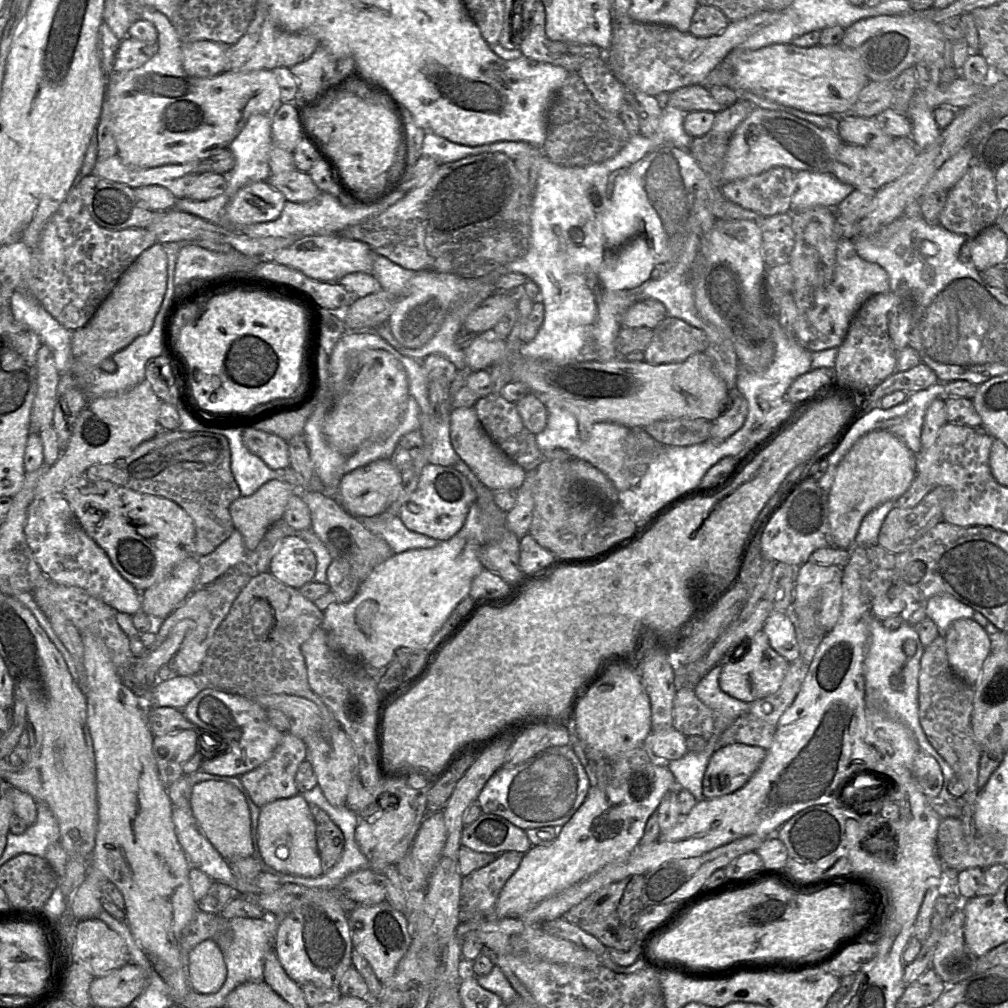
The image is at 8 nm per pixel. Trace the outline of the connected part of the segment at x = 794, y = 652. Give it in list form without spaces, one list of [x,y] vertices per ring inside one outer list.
[[[773,611],[763,625],[772,648],[789,663],[800,658],[795,627],[786,612]]]

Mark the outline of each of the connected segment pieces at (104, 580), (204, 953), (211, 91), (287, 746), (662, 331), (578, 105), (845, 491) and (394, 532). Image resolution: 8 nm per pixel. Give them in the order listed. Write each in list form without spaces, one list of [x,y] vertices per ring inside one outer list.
[[[62,494],[34,501],[24,526],[24,535],[42,573],[52,581],[85,589],[115,610],[133,616],[142,609],[142,593],[113,566],[106,552],[86,534]]]
[[[211,939],[198,943],[188,954],[188,977],[191,988],[199,993],[217,992],[223,985],[227,969],[223,953]]]
[[[145,6],[138,12],[138,19],[151,22],[157,30],[157,53],[147,61],[143,66],[128,72],[111,73],[107,77],[105,104],[110,109],[110,129],[114,135],[117,155],[122,162],[133,168],[149,169],[165,165],[182,165],[203,159],[208,159],[221,150],[228,148],[231,142],[236,138],[245,126],[247,120],[255,114],[267,114],[272,117],[282,102],[279,102],[280,89],[277,80],[272,71],[257,70],[252,72],[222,72],[218,75],[208,78],[196,78],[188,75],[182,65],[182,42],[180,41],[172,22],[156,9]]]
[[[289,732],[282,733],[281,741],[270,759],[240,776],[241,782],[251,800],[259,808],[272,801],[298,794],[295,774],[299,764],[306,758],[307,747],[299,737]]]
[[[667,316],[654,330],[652,341],[644,350],[644,361],[650,364],[672,364],[685,361],[696,353],[702,353],[708,345],[705,332],[685,321]]]
[[[571,73],[553,95],[546,113],[546,157],[558,165],[581,167],[604,162],[617,155],[629,142],[631,133],[618,114],[605,110],[577,73]]]
[[[876,430],[859,439],[839,463],[834,482],[828,492],[828,522],[836,547],[851,550],[863,518],[877,506],[887,501],[895,501],[903,495],[915,476],[916,454],[896,435]]]
[[[384,512],[377,516],[357,517],[373,534],[381,537],[397,553],[435,547],[440,541],[406,528],[399,516]]]

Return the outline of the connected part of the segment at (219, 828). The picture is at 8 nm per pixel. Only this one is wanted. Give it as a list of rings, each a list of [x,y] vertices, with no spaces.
[[[224,780],[196,783],[191,793],[192,814],[203,834],[227,862],[254,854],[251,835],[251,815],[243,793]]]

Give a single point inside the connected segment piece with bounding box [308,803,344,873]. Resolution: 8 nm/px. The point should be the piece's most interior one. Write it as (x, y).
(330, 841)

